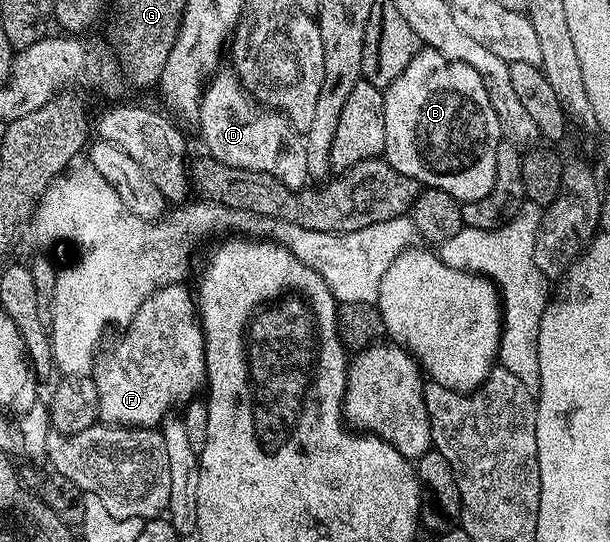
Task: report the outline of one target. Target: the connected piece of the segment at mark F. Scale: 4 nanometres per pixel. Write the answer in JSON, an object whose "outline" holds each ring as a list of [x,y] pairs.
{"outline":[[[174,284],[156,290],[150,298],[143,300],[139,312],[135,312],[122,334],[125,335],[114,344],[106,358],[104,355],[100,359],[95,370],[100,421],[111,426],[160,427],[170,417],[172,406],[180,407],[194,401],[207,382],[205,333],[201,330],[201,319],[190,287],[188,290],[185,284]]]}

